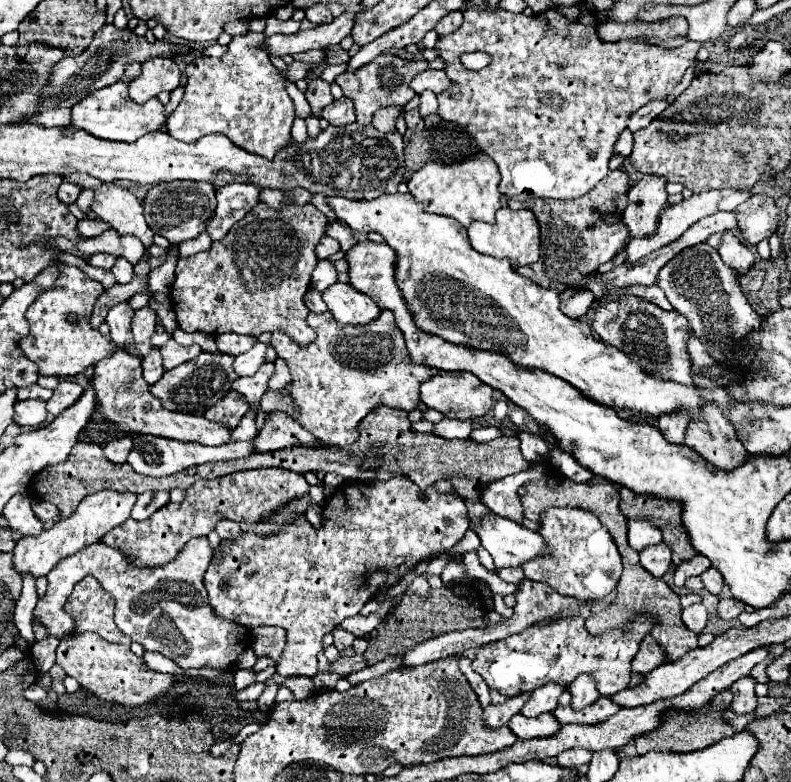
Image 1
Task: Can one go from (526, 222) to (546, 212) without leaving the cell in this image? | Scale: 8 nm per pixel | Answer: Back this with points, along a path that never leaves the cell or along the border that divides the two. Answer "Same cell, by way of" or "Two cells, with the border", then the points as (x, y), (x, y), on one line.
Two cells, with the border (518, 268), (537, 263), (538, 259), (540, 258), (539, 252), (541, 252), (541, 233), (538, 218), (534, 215), (534, 212), (531, 209), (525, 208)

